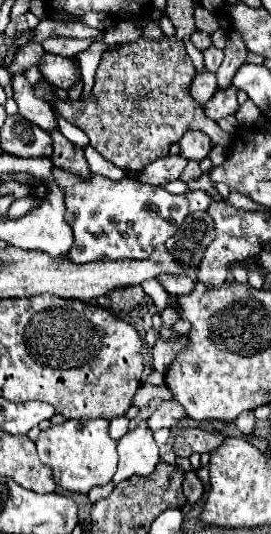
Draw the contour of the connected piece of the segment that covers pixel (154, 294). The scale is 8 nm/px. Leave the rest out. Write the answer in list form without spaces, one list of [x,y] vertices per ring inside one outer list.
[[[143,281],[141,287],[143,287],[143,291],[155,301],[159,313],[161,313],[167,305],[175,305],[175,297],[171,297],[171,295],[159,285],[159,281]]]

